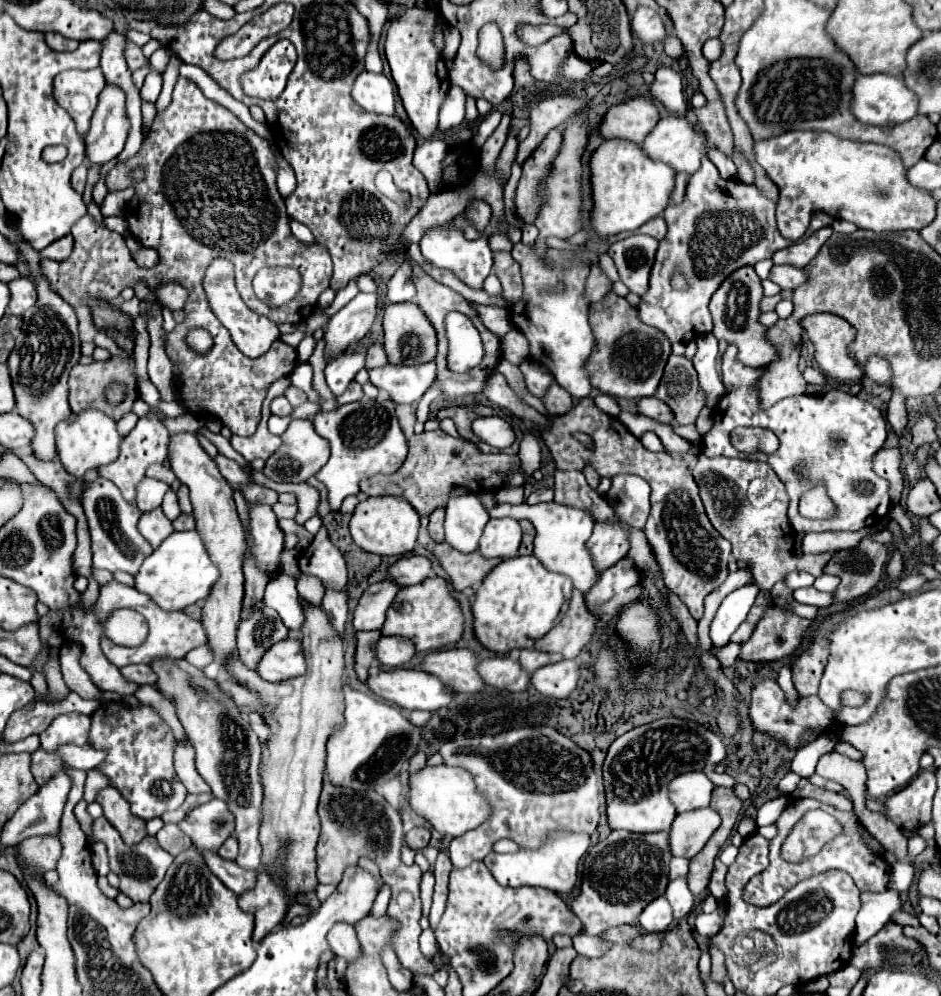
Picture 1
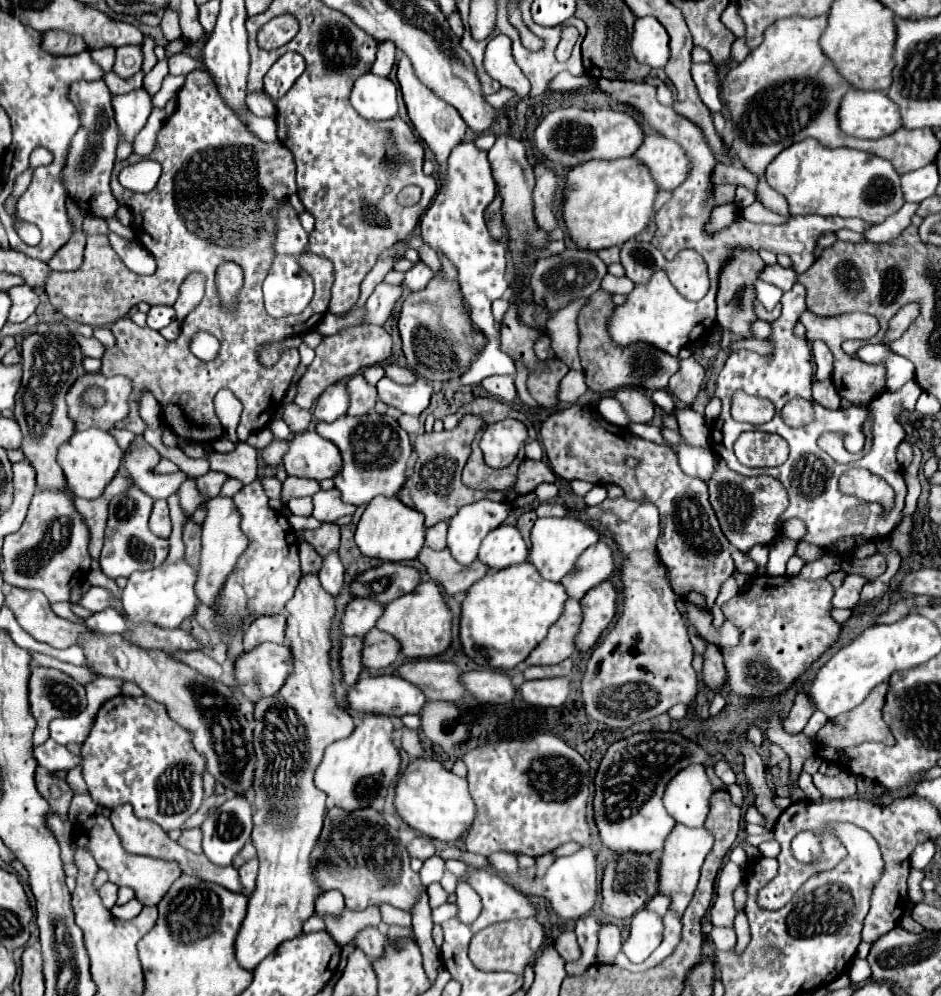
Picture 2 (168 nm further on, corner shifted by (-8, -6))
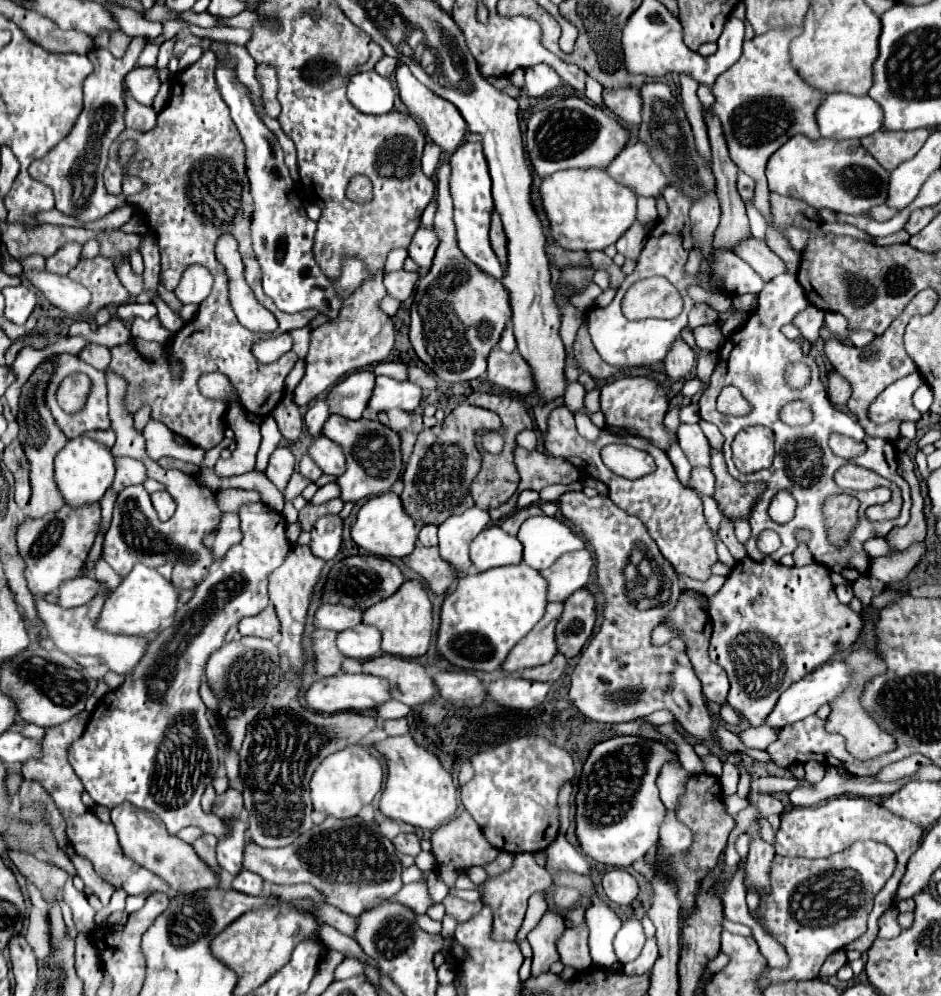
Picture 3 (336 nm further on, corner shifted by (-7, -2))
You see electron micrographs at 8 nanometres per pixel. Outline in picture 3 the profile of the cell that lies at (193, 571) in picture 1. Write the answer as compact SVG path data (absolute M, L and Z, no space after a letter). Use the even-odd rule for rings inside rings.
M136 564L132 572L124 578L124 582L108 596L98 618L98 626L106 632L122 632L134 636L156 632L166 618L172 618L176 614L178 598L180 590L172 584L172 580L166 580L154 568Z

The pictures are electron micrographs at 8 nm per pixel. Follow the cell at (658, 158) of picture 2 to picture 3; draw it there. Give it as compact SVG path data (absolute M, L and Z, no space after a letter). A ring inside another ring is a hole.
M628 144L606 168L614 180L630 186L638 196L660 196L662 188L668 184L660 166L652 160L652 154L644 144Z

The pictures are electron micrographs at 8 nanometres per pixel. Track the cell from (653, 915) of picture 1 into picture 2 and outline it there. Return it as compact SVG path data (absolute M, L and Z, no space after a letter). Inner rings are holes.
M645 908L639 910L631 918L629 938L623 944L623 954L635 964L643 962L659 946L661 934L663 934L661 918Z

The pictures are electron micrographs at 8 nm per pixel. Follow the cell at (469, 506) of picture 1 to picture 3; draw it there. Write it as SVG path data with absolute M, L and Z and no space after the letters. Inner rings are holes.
M478 506L468 508L464 514L452 516L438 528L440 538L440 556L448 560L458 572L468 572L472 566L468 544L492 522L490 514L486 510L480 510Z

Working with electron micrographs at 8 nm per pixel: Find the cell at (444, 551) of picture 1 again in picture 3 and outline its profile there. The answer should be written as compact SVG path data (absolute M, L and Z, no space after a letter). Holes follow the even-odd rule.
M416 546L414 552L404 558L404 562L416 574L420 574L436 594L444 594L446 588L458 580L458 572L438 554L438 548Z

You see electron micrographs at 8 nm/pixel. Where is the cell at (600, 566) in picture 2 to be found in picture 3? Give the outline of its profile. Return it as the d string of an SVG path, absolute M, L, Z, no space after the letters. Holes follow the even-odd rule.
M582 548L564 554L552 568L540 574L548 580L548 602L564 602L572 592L586 586L594 570L594 556L590 550Z

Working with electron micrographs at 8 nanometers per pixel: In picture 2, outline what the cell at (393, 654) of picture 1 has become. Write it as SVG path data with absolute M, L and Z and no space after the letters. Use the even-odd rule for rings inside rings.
M371 628L363 636L363 650L361 650L361 662L365 668L387 668L399 658L399 642L389 636L387 632L381 632L377 628Z

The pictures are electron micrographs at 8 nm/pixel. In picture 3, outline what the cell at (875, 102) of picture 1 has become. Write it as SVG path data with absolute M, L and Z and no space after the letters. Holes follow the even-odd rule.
M828 94L816 114L822 138L864 138L884 126L884 112L870 96Z

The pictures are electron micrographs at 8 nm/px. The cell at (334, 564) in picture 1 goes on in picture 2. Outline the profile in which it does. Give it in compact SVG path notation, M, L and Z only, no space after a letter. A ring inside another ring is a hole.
M323 522L315 530L305 530L303 540L309 542L321 556L327 556L327 552L339 548L339 526L333 522Z

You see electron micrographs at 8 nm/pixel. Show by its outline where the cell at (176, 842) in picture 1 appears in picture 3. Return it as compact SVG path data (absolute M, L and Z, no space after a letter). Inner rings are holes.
M202 834L200 838L196 838L196 840L192 842L192 848L196 850L196 854L198 854L206 864L210 864L212 868L220 870L220 868L218 868L218 862L216 862L216 854L214 854L216 842L218 842L216 836L212 836L212 834Z

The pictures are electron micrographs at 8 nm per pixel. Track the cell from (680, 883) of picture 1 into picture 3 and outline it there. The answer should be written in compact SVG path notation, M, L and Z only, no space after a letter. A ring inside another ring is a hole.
M650 938L648 944L644 946L640 958L636 958L634 962L628 962L622 966L622 970L626 974L644 974L644 972L650 972L650 968L654 966L658 958L658 944L656 944L656 938Z

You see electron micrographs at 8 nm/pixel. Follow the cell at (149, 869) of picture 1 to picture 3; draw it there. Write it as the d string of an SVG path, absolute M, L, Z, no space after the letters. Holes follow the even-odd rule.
M68 720L60 726L52 726L48 728L46 732L46 738L42 740L42 748L44 748L44 758L42 760L28 760L22 764L22 776L28 778L28 780L38 780L46 790L48 794L54 798L56 806L60 808L64 820L66 820L66 834L68 834L68 840L72 844L72 848L76 850L76 854L88 858L92 864L94 864L94 870L96 874L110 882L114 888L122 888L126 890L128 894L152 894L152 892L164 892L168 894L170 888L164 880L160 880L160 876L156 876L154 872L148 872L144 866L136 864L134 860L130 860L128 856L124 856L120 844L118 844L118 838L116 838L116 830L112 828L112 824L104 824L100 822L94 812L90 808L86 808L80 800L82 792L84 792L84 786L80 782L80 778L74 774L70 762L68 762L68 754L66 754L66 748L78 740L84 732L84 726L86 722L82 720Z

